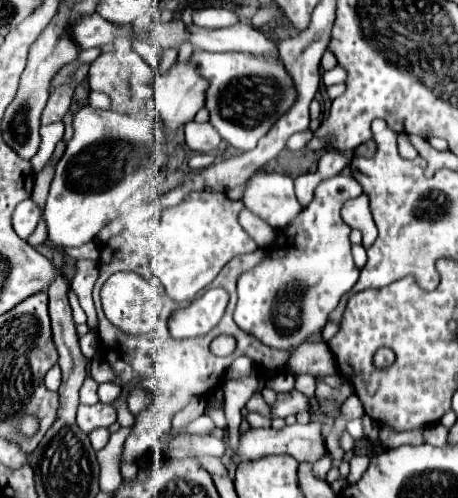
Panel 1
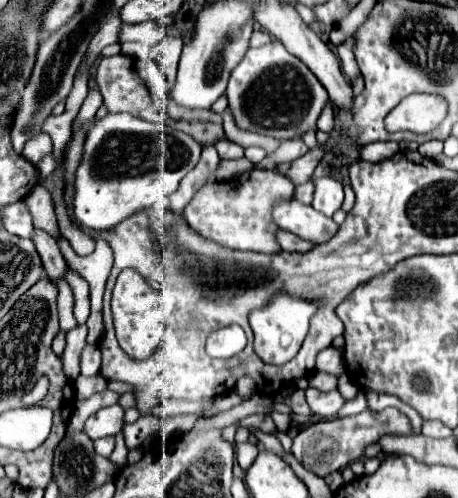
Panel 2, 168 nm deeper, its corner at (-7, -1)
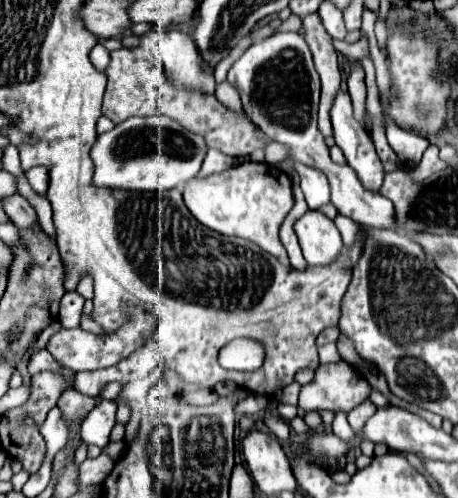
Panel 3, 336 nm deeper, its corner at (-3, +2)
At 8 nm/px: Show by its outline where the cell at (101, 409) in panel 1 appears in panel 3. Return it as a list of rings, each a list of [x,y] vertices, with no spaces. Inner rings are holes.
[[[100,399],[88,417],[82,421],[82,439],[86,445],[100,445],[102,449],[110,443],[110,431],[116,423],[116,403]]]

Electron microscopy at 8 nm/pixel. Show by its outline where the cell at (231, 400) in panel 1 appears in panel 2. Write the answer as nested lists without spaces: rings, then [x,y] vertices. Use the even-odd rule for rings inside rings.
[[[246,442],[246,444],[236,444],[236,454],[238,454],[238,464],[240,464],[240,468],[242,468],[242,470],[248,470],[248,468],[252,466],[256,454],[258,454],[258,446],[256,446],[256,444],[250,444],[250,442]]]

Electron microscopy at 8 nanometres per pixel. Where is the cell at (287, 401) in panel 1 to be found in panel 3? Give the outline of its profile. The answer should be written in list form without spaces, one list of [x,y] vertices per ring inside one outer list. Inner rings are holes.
[[[324,365],[316,369],[314,381],[302,387],[298,405],[304,411],[330,409],[348,413],[354,405],[368,399],[368,393],[368,381],[360,377],[352,365]]]

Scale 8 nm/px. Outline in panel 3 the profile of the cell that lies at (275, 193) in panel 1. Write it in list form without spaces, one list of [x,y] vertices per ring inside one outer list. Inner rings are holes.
[[[308,209],[300,219],[296,219],[294,231],[308,265],[326,265],[342,249],[340,231],[334,221],[320,211]]]

